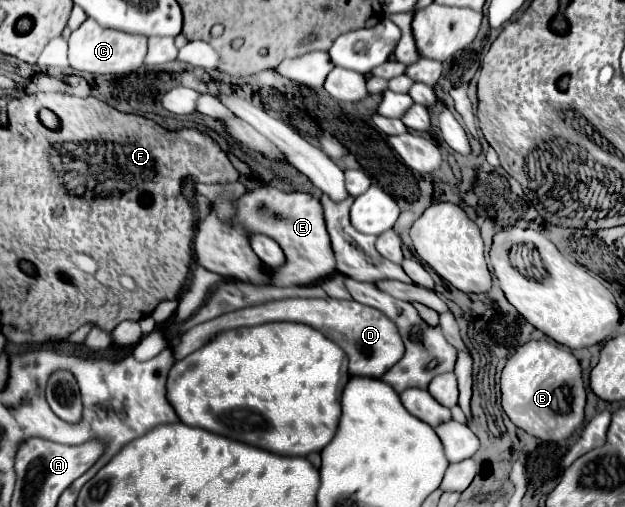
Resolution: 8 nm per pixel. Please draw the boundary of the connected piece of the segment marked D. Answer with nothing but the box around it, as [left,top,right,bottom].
[173,299,403,379]

